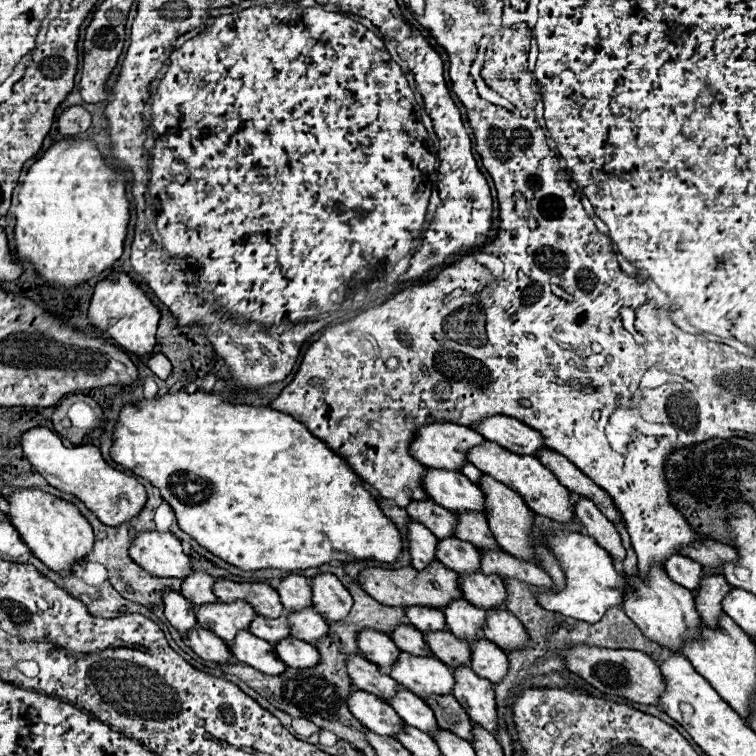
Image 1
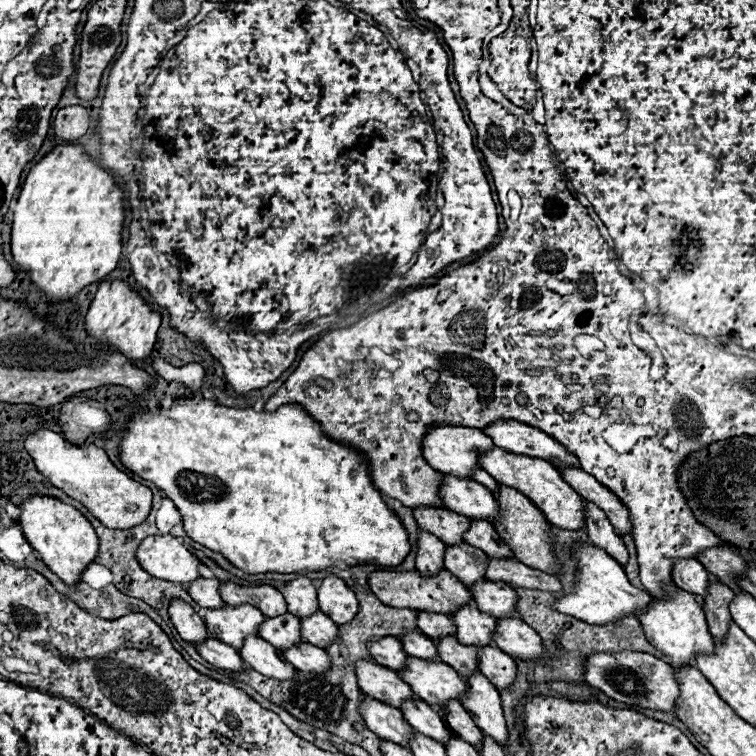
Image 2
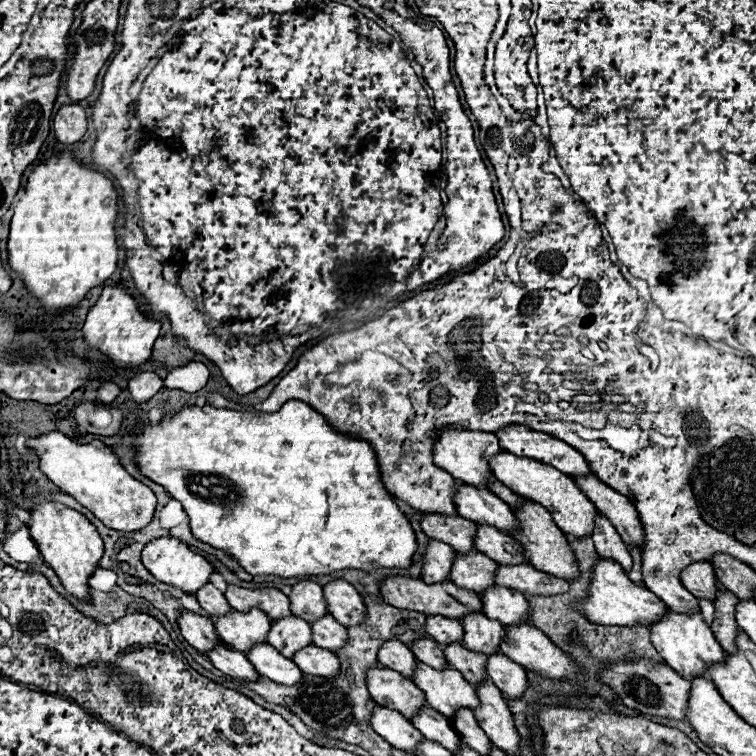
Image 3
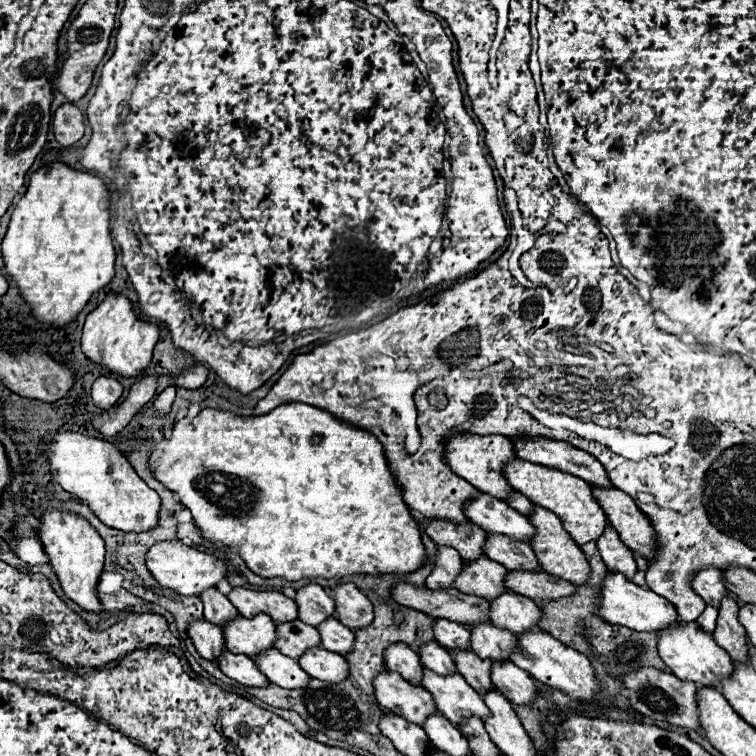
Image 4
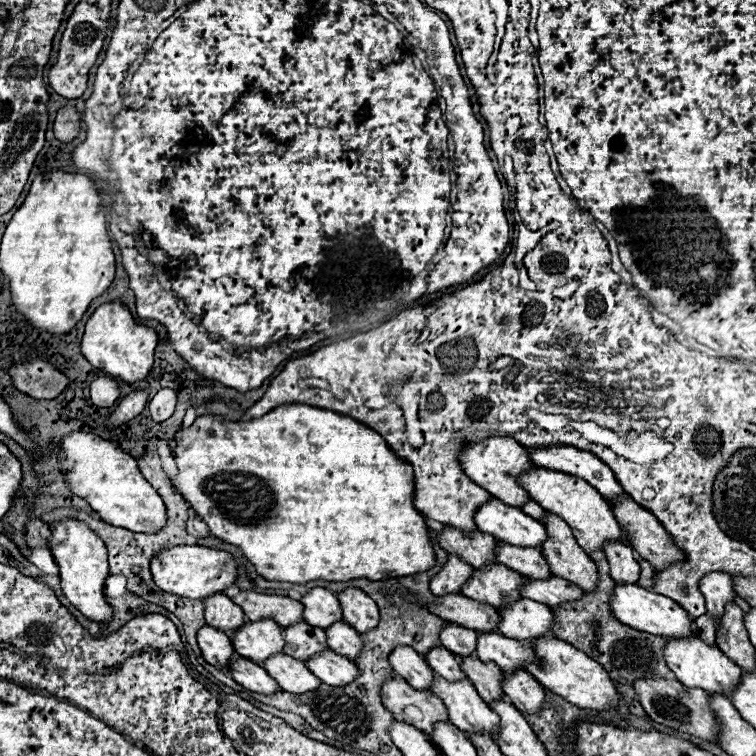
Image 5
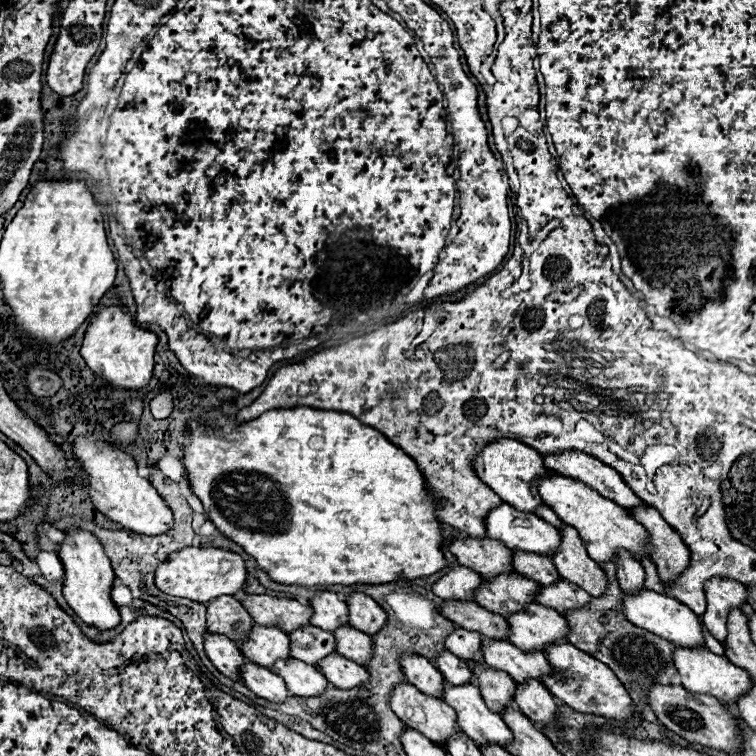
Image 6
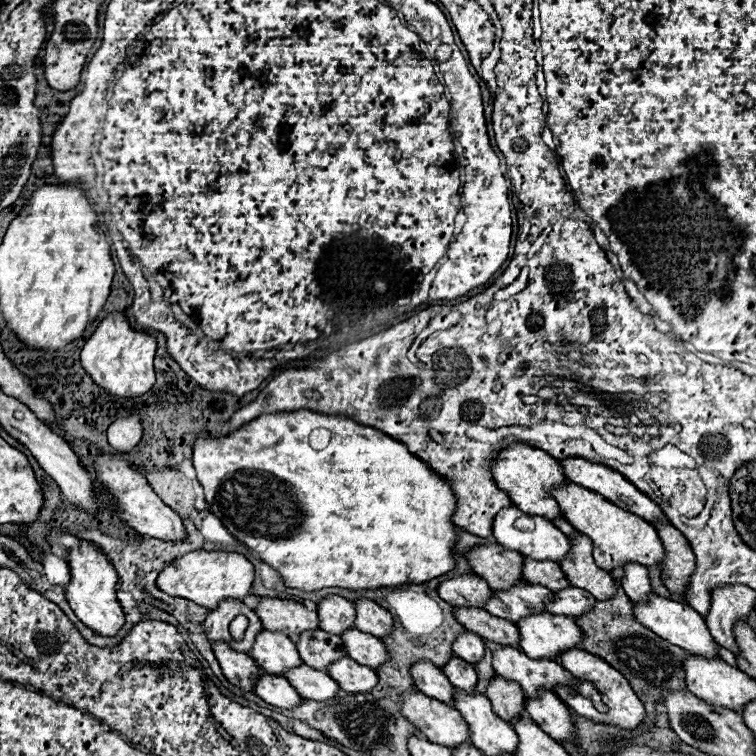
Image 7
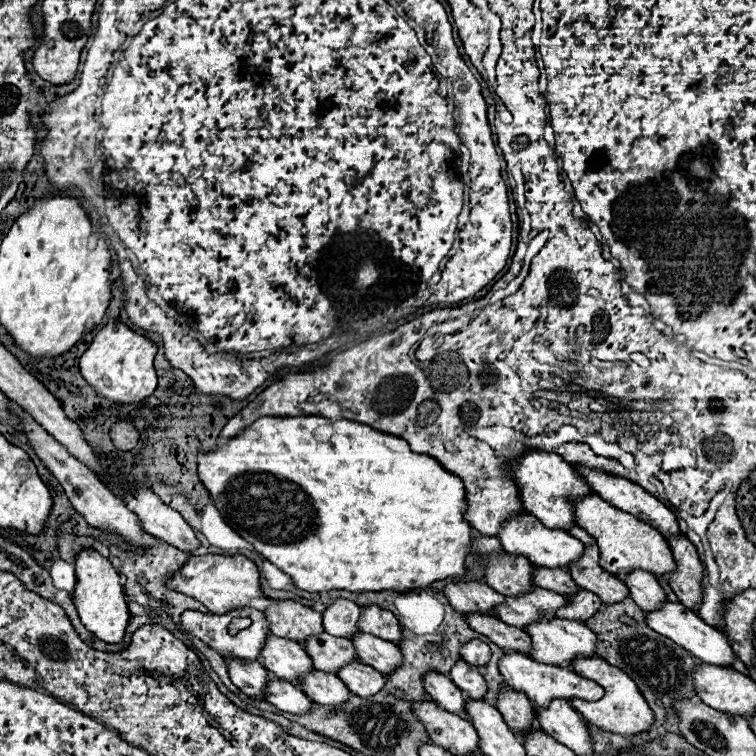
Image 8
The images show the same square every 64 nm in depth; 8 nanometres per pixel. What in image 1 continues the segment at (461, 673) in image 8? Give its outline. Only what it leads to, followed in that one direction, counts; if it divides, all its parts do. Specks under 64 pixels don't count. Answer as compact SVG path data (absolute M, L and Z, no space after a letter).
M400 624L396 626L394 632L390 632L390 638L394 640L394 644L400 648L400 650L406 650L414 656L430 656L430 648L426 646L424 638L422 638L422 632L416 630L414 626L410 624Z

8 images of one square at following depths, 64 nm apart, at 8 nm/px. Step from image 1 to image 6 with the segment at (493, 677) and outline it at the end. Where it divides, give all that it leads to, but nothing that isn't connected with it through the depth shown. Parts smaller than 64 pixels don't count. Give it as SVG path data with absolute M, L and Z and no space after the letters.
M526 680L516 684L514 702L532 722L548 726L556 718L554 698L538 680Z

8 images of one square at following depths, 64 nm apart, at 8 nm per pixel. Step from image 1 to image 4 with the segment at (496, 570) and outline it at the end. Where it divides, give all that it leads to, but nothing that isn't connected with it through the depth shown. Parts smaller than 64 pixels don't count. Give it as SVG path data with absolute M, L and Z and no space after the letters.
M512 570L512 572L506 572L504 584L512 592L528 596L532 600L558 600L562 596L574 594L572 582L566 582L566 580L546 574L546 572Z

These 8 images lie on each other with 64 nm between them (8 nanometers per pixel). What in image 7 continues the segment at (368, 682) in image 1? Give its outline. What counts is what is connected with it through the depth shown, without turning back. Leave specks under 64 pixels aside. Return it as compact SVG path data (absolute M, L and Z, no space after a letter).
M420 690L402 692L400 714L434 744L454 748L462 742L470 742L468 726L460 712L444 702L424 696Z

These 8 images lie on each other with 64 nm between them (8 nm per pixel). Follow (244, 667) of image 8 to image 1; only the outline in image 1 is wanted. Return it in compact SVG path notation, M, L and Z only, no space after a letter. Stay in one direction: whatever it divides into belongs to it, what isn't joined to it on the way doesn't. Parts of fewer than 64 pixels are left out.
M174 590L162 592L162 602L164 602L164 616L166 620L180 632L188 632L190 628L196 628L196 616L194 616L194 606Z

